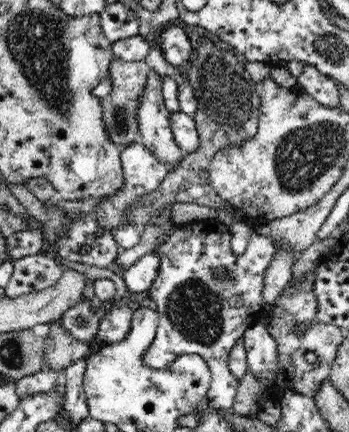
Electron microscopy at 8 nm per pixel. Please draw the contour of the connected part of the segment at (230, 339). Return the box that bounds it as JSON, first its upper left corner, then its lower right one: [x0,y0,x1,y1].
[141,219,279,410]

